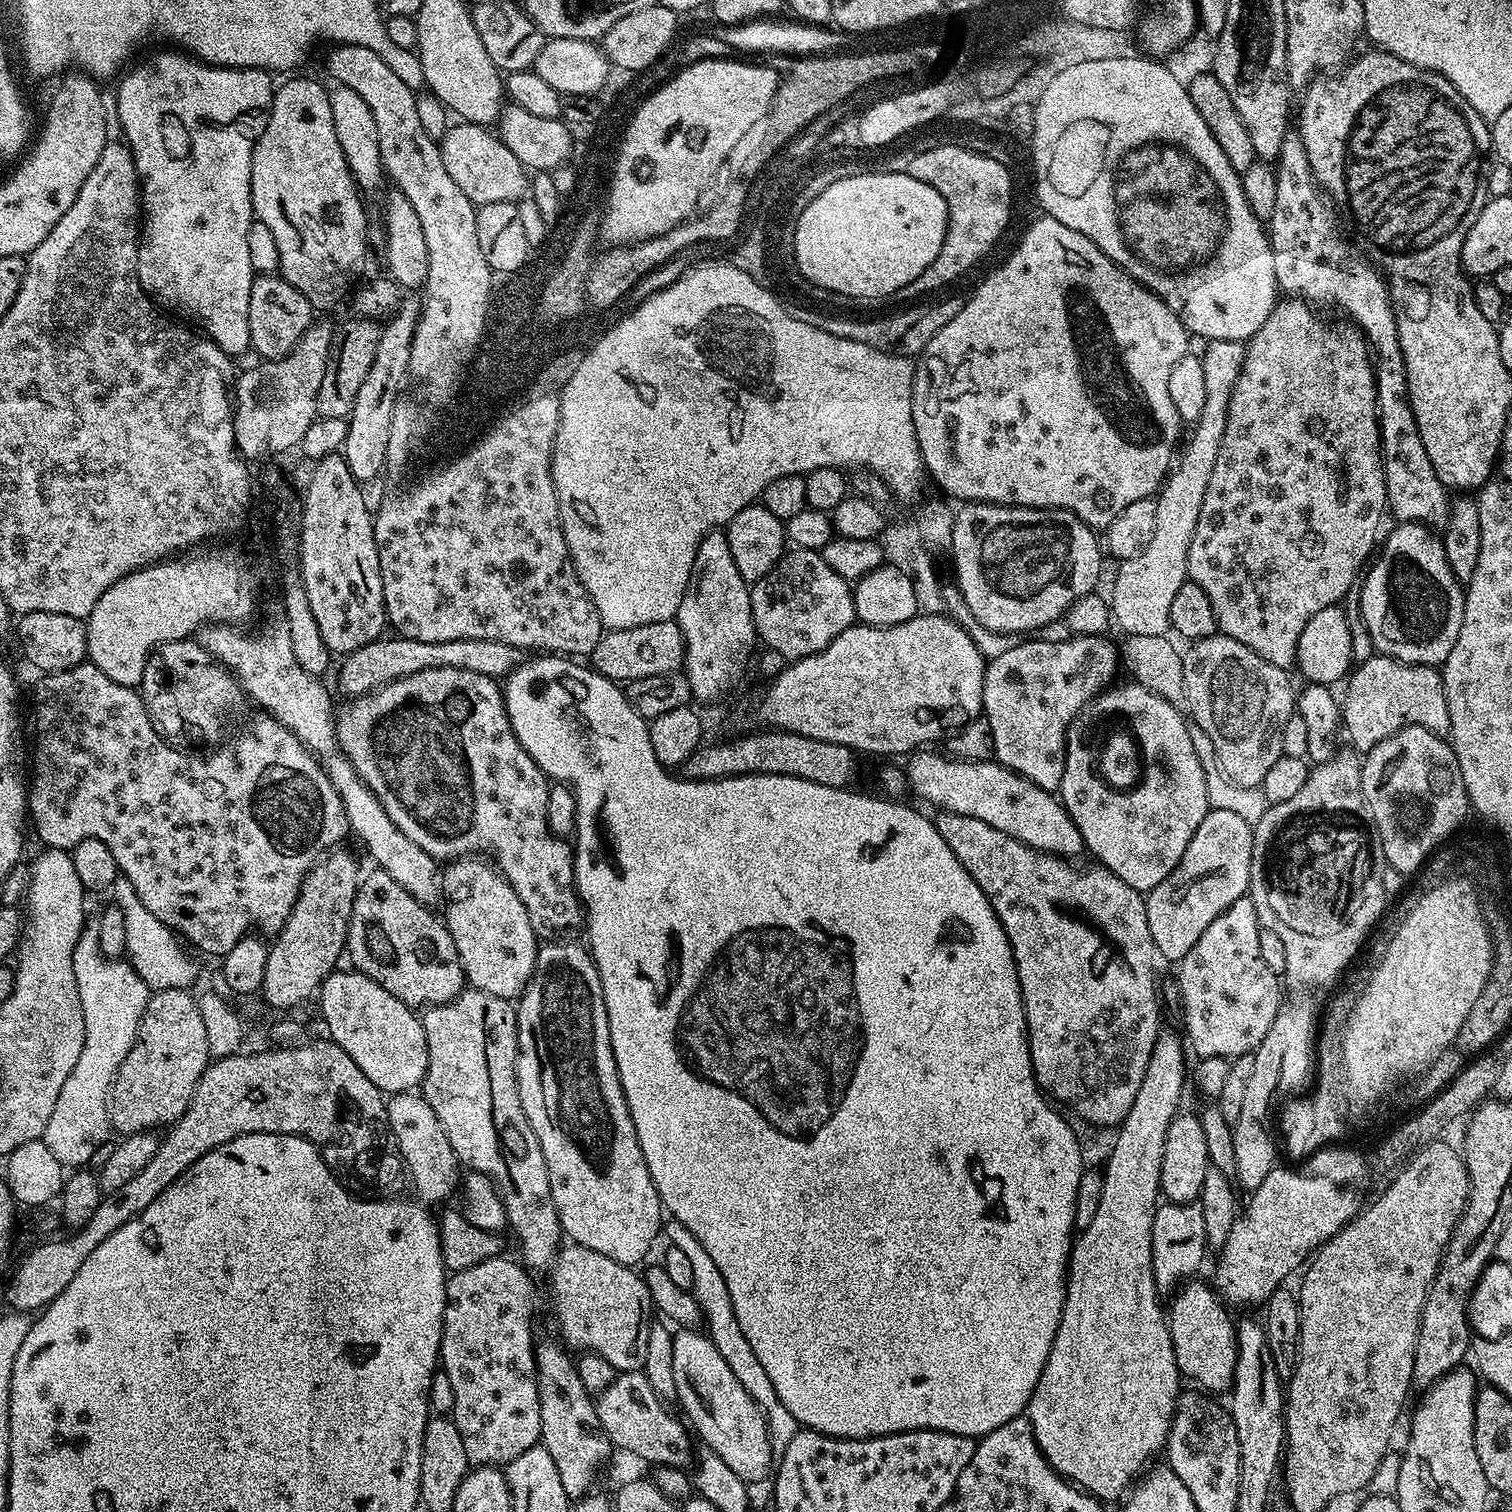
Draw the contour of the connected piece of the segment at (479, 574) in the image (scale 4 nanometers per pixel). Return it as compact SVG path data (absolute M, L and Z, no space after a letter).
M532 400L528 408L520 408L516 416L508 416L476 452L468 452L464 460L456 460L452 468L444 468L444 472L432 472L432 476L424 476L424 480L416 480L416 488L412 484L404 484L404 452L408 447L408 424L400 420L400 416L392 419L390 442L386 446L384 467L388 480L392 485L388 493L380 500L380 509L375 509L372 529L378 550L378 566L382 574L382 594L384 595L384 614L389 625L397 628L399 635L406 640L418 642L454 642L458 638L474 638L490 642L506 642L510 646L518 646L521 650L540 648L544 654L563 654L569 658L587 657L598 646L606 629L600 621L598 610L582 582L578 578L576 568L572 564L572 555L568 553L566 538L560 521L560 507L552 481L552 447L556 441L556 431L560 421L560 400Z

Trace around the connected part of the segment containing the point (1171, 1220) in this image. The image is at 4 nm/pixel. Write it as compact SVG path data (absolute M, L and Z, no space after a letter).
M1164 1202L1157 1207L1152 1231L1152 1269L1154 1282L1161 1293L1171 1293L1185 1278L1195 1277L1199 1273L1196 1271L1199 1270L1200 1263L1204 1260L1204 1252L1206 1253L1207 1248L1208 1239L1199 1203Z

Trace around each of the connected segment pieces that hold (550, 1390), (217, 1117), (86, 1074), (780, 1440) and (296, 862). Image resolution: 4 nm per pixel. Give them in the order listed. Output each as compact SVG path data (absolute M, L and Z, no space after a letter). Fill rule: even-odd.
M556 1338L544 1340L541 1344L539 1341L535 1349L536 1381L542 1414L540 1443L546 1450L550 1450L550 1458L554 1458L554 1466L558 1466L562 1490L566 1490L569 1501L575 1502L593 1491L592 1483L595 1482L600 1467L607 1462L608 1455L614 1452L614 1446L598 1422L593 1397L586 1386L582 1386L576 1360L568 1357L569 1349Z
M330 1038L324 1040L312 1040L309 1044L305 1042L296 1042L291 1046L271 1046L265 1052L248 1052L243 1054L235 1054L213 1059L205 1068L202 1078L196 1084L196 1089L192 1095L190 1106L180 1116L175 1124L167 1129L168 1132L162 1136L158 1150L154 1154L154 1158L150 1158L150 1162L146 1162L142 1174L138 1174L138 1178L130 1178L130 1182L126 1182L126 1186L118 1186L118 1190L101 1195L98 1202L98 1210L94 1210L94 1214L90 1218L90 1222L86 1222L86 1226L75 1229L65 1240L52 1240L56 1238L48 1238L45 1244L40 1244L37 1248L32 1248L20 1260L20 1265L12 1272L12 1277L8 1280L8 1285L4 1288L4 1300L9 1305L9 1309L15 1310L21 1314L36 1314L48 1307L50 1302L54 1302L54 1298L58 1298L58 1294L62 1294L62 1290L66 1290L66 1286L70 1286L70 1282L74 1279L74 1274L78 1274L78 1270L82 1267L82 1262L86 1262L86 1258L90 1258L90 1254L94 1254L94 1250L98 1250L98 1246L102 1246L102 1242L106 1242L106 1238L110 1238L110 1234L114 1234L114 1230L119 1230L121 1226L126 1226L126 1222L130 1222L138 1214L142 1214L142 1210L146 1210L146 1206L150 1206L150 1202L154 1202L154 1198L158 1198L158 1194L162 1194L162 1190L166 1190L166 1186L173 1184L178 1177L181 1176L190 1166L194 1166L194 1162L198 1162L198 1158L202 1158L210 1150L214 1150L218 1146L222 1146L226 1142L230 1142L239 1136L246 1134L254 1134L255 1132L265 1132L266 1134L286 1134L287 1136L303 1136L305 1140L315 1144L320 1150L320 1156L328 1163L328 1168L332 1171L332 1175L344 1185L345 1188L356 1194L372 1194L377 1188L379 1195L384 1198L392 1198L397 1195L396 1192L403 1184L406 1184L406 1169L404 1160L400 1157L400 1147L396 1145L396 1140L392 1136L392 1127L388 1121L388 1106L386 1103L385 1093L380 1091L378 1086L374 1086L374 1082L370 1082L370 1078L366 1078L366 1074L362 1074L362 1070L358 1070L354 1058L350 1058L350 1054L346 1054L346 1050L342 1050L342 1046L335 1044Z
M85 923L82 934L74 946L74 978L78 982L78 998L82 998L82 1010L86 1022L86 1042L82 1042L82 1054L70 1078L66 1078L58 1102L42 1139L50 1146L50 1154L58 1158L65 1169L76 1170L91 1161L98 1146L109 1143L108 1132L113 1131L108 1119L108 1106L113 1079L118 1074L142 1022L142 1014L148 1005L150 990L142 978L124 958L107 956L98 942L98 923Z
M671 1218L665 1219L662 1224L662 1232L665 1237L668 1235L667 1243L671 1247L682 1250L682 1254L686 1254L686 1259L690 1262L694 1274L694 1282L690 1291L698 1302L703 1323L705 1325L708 1323L708 1328L706 1327L708 1339L714 1342L714 1346L718 1346L718 1354L722 1354L722 1358L726 1358L726 1366L730 1366L730 1370L734 1370L734 1378L738 1378L738 1382L742 1382L746 1394L750 1394L750 1398L754 1398L754 1402L768 1419L768 1433L773 1453L783 1454L798 1430L796 1419L794 1414L790 1414L790 1410L786 1410L786 1406L782 1406L778 1394L774 1394L774 1386L771 1385L766 1370L762 1370L762 1362L758 1362L758 1357L750 1347L750 1342L746 1342L746 1334L742 1334L742 1326L738 1326L738 1318L734 1318L734 1306L730 1306L730 1290L726 1290L726 1281L722 1279L718 1266L714 1266L710 1254L706 1254L706 1249L702 1247L702 1242L698 1242L698 1238L694 1238L694 1234L690 1234L690 1230L686 1230L686 1226L682 1226L682 1222Z
M91 662L61 672L50 672L39 678L41 680L32 688L32 780L30 776L26 788L26 812L31 827L32 824L36 827L36 836L41 840L41 845L44 848L73 850L84 839L97 839L104 843L114 856L119 875L125 876L130 886L134 886L134 894L142 898L142 906L146 906L146 910L150 910L158 922L171 928L177 937L185 941L188 939L198 951L208 956L224 957L230 950L234 950L234 946L238 946L241 938L253 930L268 938L275 937L290 917L295 900L299 898L303 879L325 853L343 845L344 835L348 836L350 832L340 796L320 767L319 759L275 717L259 714L249 724L245 736L238 737L233 744L221 743L215 750L209 751L212 753L203 760L200 756L191 756L188 753L191 751L169 744L152 725L145 697L136 688L127 688L114 682L114 678L106 678L106 674L102 674L102 670L98 670L98 666Z

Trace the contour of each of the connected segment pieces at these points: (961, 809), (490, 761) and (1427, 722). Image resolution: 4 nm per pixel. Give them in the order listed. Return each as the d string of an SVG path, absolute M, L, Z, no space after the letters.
M920 750L911 757L912 760L906 764L906 775L908 778L908 786L911 795L921 796L928 804L933 804L936 810L943 810L945 812L953 812L954 814L966 814L970 818L978 818L978 822L986 822L986 826L994 826L994 830L1002 830L1002 834L1010 834L1010 838L1014 838L1018 842L1022 842L1026 846L1036 848L1039 852L1049 852L1052 856L1061 858L1077 858L1076 856L1085 855L1086 849L1084 846L1084 839L1082 834L1078 834L1078 826L1074 826L1074 822L1070 818L1070 814L1064 809L1063 804L1053 793L1042 790L1034 782L1030 782L1025 776L1018 775L1017 772L1012 772L1009 768L1003 768L1001 764L997 764L992 760L962 760L953 758L951 755L943 754L939 756L938 753L932 752L936 750Z
M426 668L418 670L409 676L403 676L400 680L391 680L388 684L382 684L374 692L367 692L364 696L358 696L347 701L344 709L339 709L338 723L336 725L336 742L340 745L340 751L348 757L352 769L364 780L364 784L378 798L390 816L390 822L410 842L422 846L426 854L437 862L451 862L460 859L461 856L483 854L490 858L491 863L500 869L508 884L522 898L522 906L526 906L526 914L530 918L530 926L536 931L537 937L556 938L559 932L567 928L581 927L582 905L580 897L576 894L576 883L574 882L574 866L572 865L573 845L567 839L555 836L546 822L546 798L550 781L544 775L543 770L522 750L514 730L510 726L510 718L506 714L504 705L504 693L501 685L495 679L486 674L474 674L470 670L454 668Z
M1373 654L1366 662L1351 669L1347 684L1344 696L1342 692L1342 728L1346 733L1347 743L1357 754L1366 754L1374 746L1378 746L1382 738L1390 738L1390 734L1411 724L1422 726L1442 737L1447 737L1450 733L1450 710L1446 706L1444 678L1435 667L1427 664L1404 664L1389 656Z

